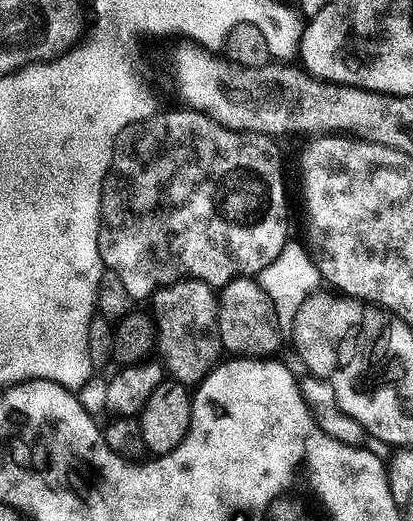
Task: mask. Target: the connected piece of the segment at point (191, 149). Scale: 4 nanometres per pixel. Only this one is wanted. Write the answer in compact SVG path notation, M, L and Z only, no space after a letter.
M181 109L182 111L159 110L139 123L130 123L114 139L114 148L110 153L110 172L102 186L102 200L98 214L98 244L100 257L105 270L116 273L128 289L131 300L149 300L160 287L172 283L181 277L199 279L212 288L221 289L234 279L257 277L276 257L280 257L280 249L291 238L290 223L286 220L286 185L282 181L282 157L273 138L255 131L237 131L228 129L208 117L202 111Z

